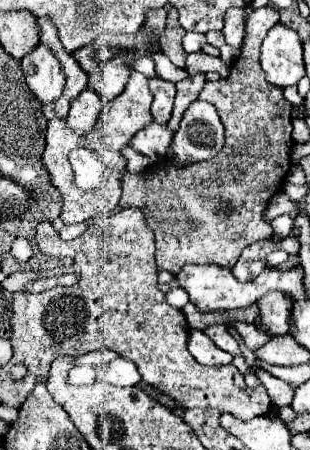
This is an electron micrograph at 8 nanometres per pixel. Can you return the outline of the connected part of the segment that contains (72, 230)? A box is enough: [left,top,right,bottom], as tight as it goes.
[59,208,117,239]

